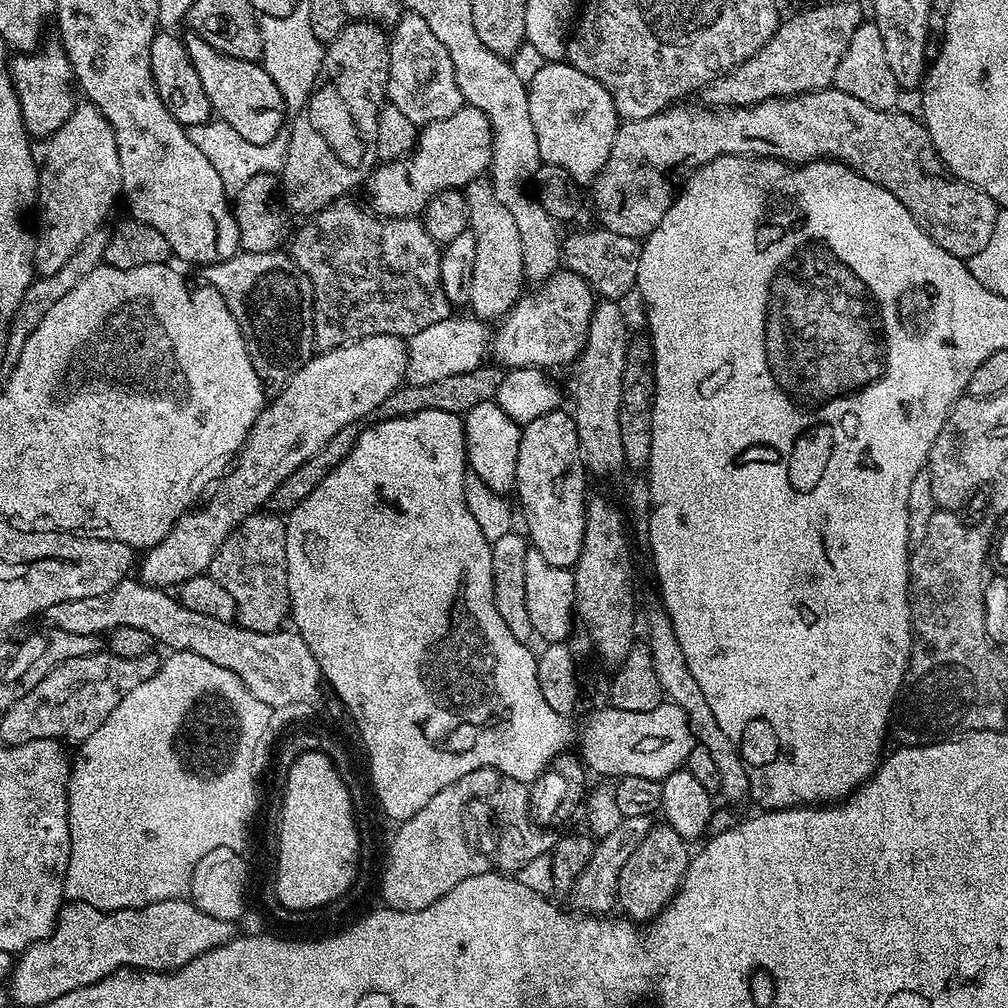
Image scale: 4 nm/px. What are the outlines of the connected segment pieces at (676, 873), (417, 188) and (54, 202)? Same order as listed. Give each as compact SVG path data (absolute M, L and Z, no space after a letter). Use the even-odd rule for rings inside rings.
M666 822L657 823L638 842L634 854L630 854L626 866L622 866L622 874L618 874L616 898L619 907L625 908L627 915L633 921L651 921L652 917L660 912L667 904L672 902L676 893L680 891L680 883L688 869L690 859L689 845Z
M471 106L459 108L457 112L450 114L450 118L442 118L438 122L423 125L419 129L416 146L407 158L381 163L373 171L366 181L368 196L372 199L371 211L384 218L419 217L434 194L451 188L467 189L470 182L481 179L491 167L492 127L486 114L482 114L482 110Z
M77 103L76 108L62 122L62 126L47 141L48 149L44 152L44 160L39 165L40 185L36 187L36 228L34 224L34 262L35 271L40 276L53 276L74 258L74 254L96 232L105 227L104 219L108 211L121 199L122 166L118 158L118 142L114 142L114 130L110 122L92 104Z

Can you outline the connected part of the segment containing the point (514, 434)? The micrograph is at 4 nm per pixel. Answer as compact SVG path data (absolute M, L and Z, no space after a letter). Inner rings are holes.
M497 401L479 403L463 415L465 459L469 469L478 474L492 492L508 494L515 489L521 425L514 423Z

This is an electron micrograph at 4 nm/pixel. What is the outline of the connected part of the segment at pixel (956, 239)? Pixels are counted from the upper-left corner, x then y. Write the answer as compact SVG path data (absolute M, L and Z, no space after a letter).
M834 86L820 88L817 92L804 92L800 96L780 96L777 100L752 104L749 108L700 108L691 108L688 102L680 102L645 120L625 120L621 123L610 158L606 158L606 166L602 166L590 188L590 200L596 203L596 216L603 231L622 234L637 241L646 238L656 229L658 222L662 222L666 210L670 210L682 178L709 164L715 156L754 156L783 160L793 166L810 164L814 160L834 160L853 168L862 178L890 190L890 194L894 194L894 198L910 210L914 222L918 222L920 229L935 244L965 262L985 249L986 242L994 233L998 211L994 198L973 184L950 178L934 150L928 129L908 112L877 112L875 108L866 106L866 102L858 102L854 94L846 94Z

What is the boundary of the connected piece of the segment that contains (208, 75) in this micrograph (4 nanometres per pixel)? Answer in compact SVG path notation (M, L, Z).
M195 34L183 37L184 49L202 81L202 90L210 102L213 113L228 123L251 144L270 144L281 135L286 105L274 78L264 69L263 63L242 58L230 58L216 52L210 42Z

